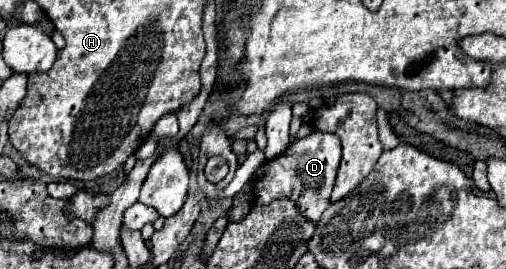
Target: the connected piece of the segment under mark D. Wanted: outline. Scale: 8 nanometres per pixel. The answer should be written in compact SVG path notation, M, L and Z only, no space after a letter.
M314 131L312 135L298 139L274 161L266 161L258 171L256 183L256 201L270 203L272 199L290 197L310 221L318 221L330 205L330 193L334 189L336 173L340 165L340 139L334 133Z

